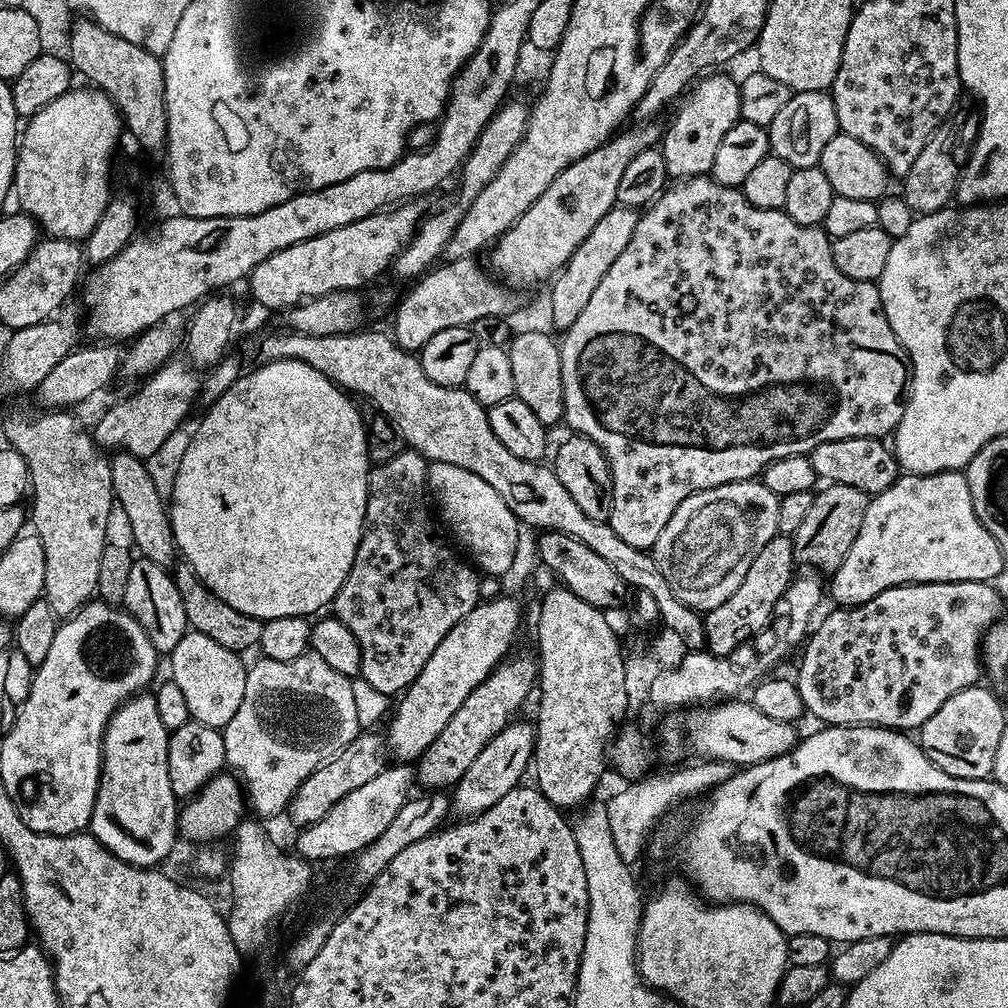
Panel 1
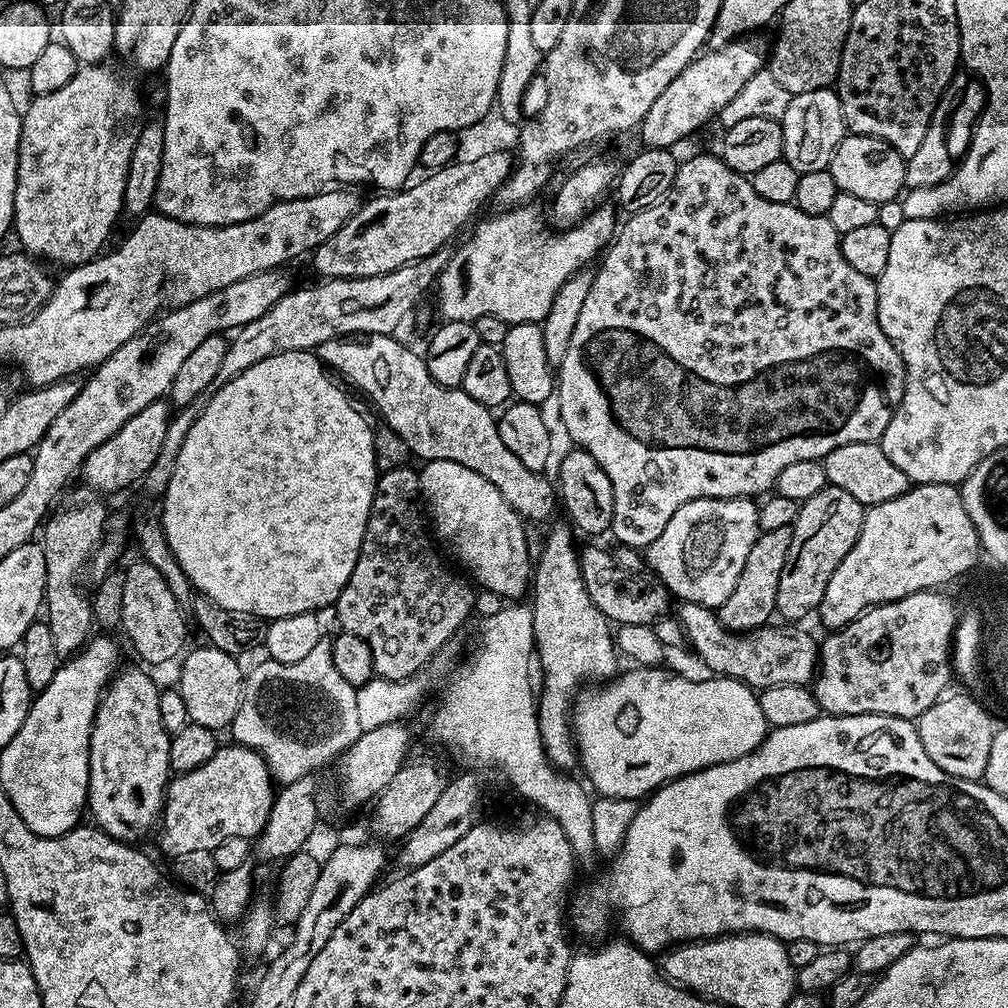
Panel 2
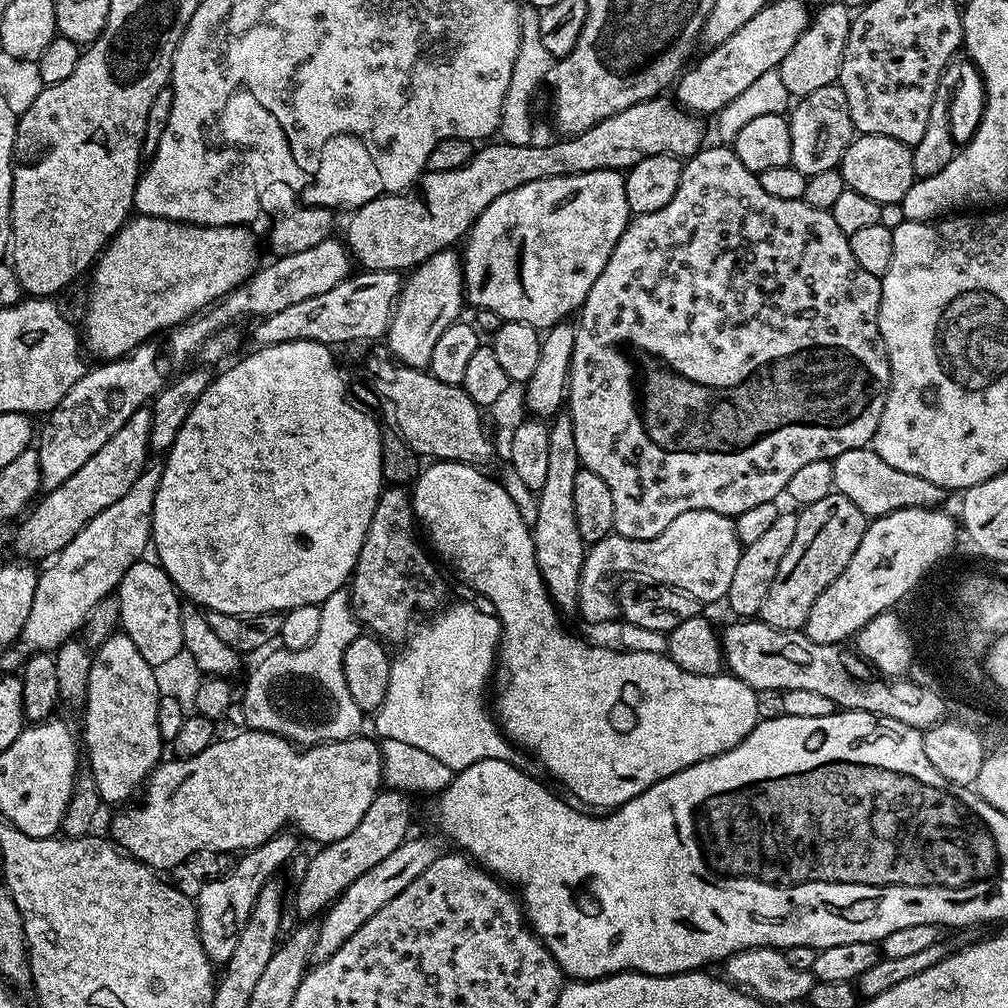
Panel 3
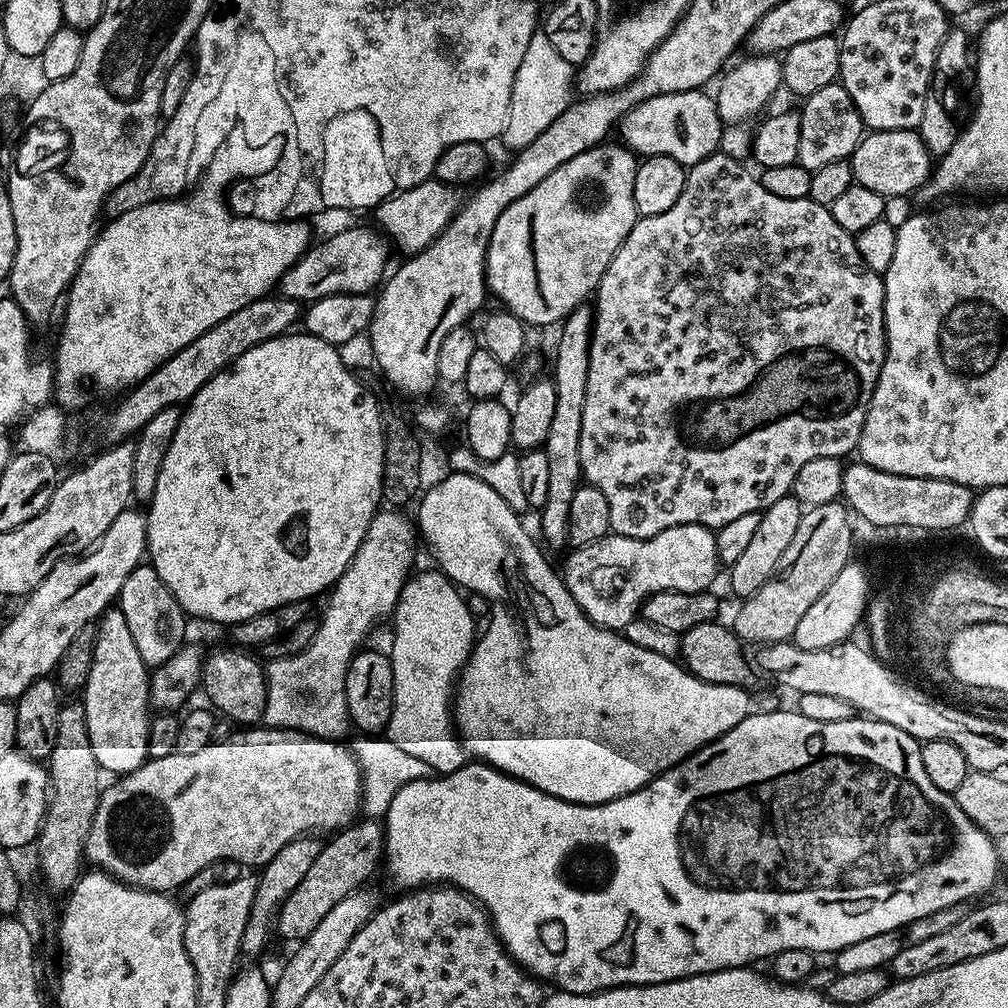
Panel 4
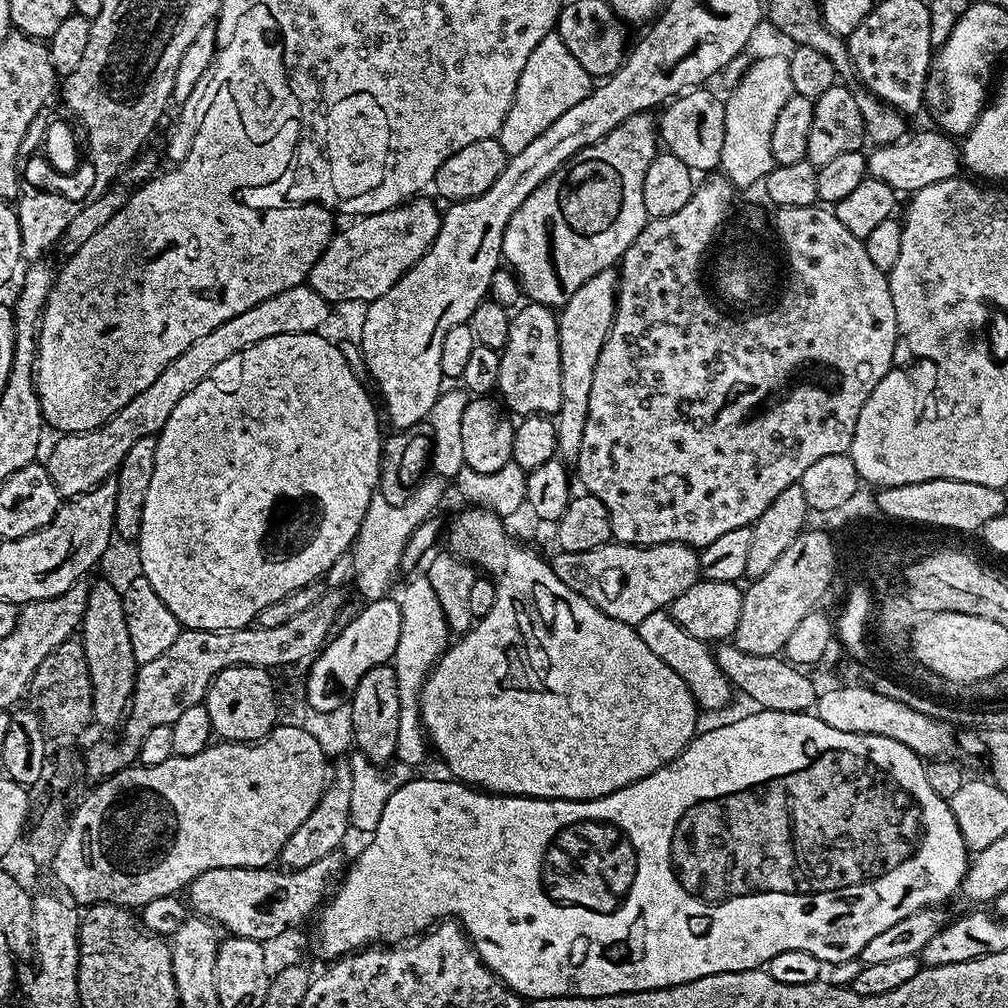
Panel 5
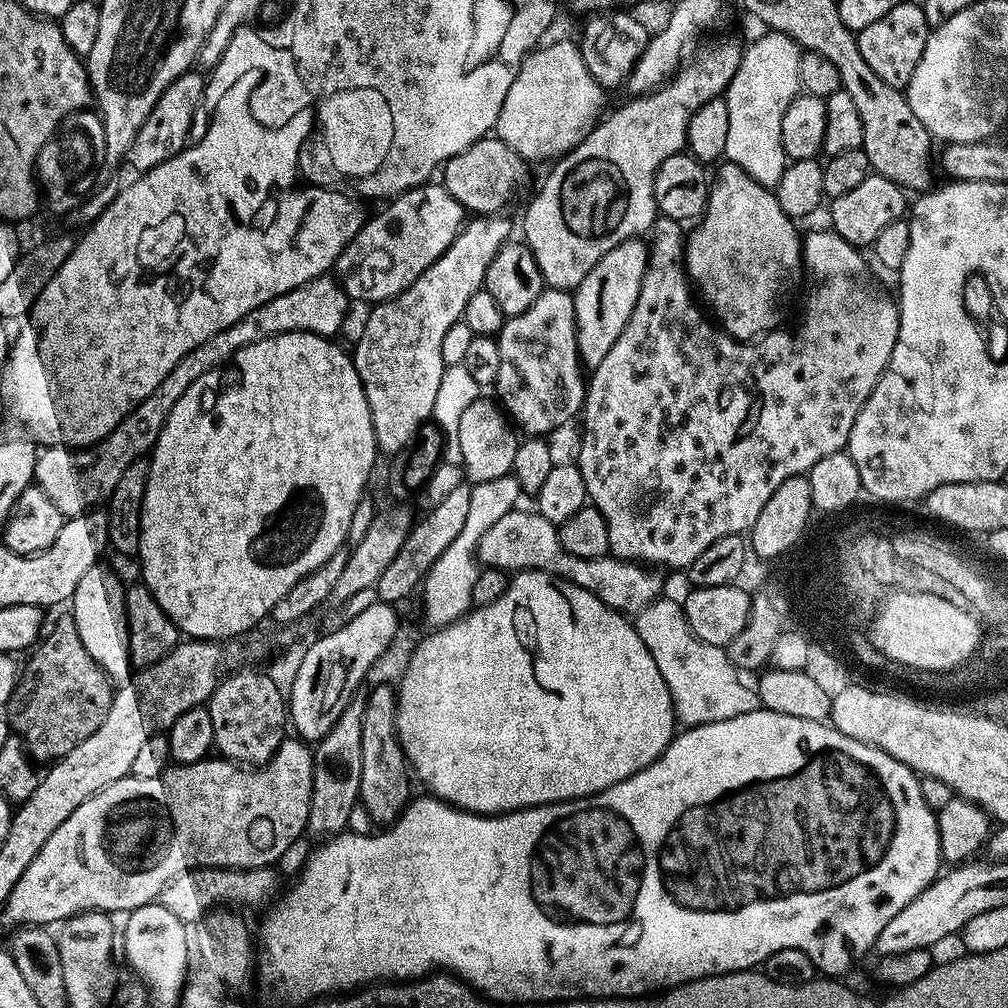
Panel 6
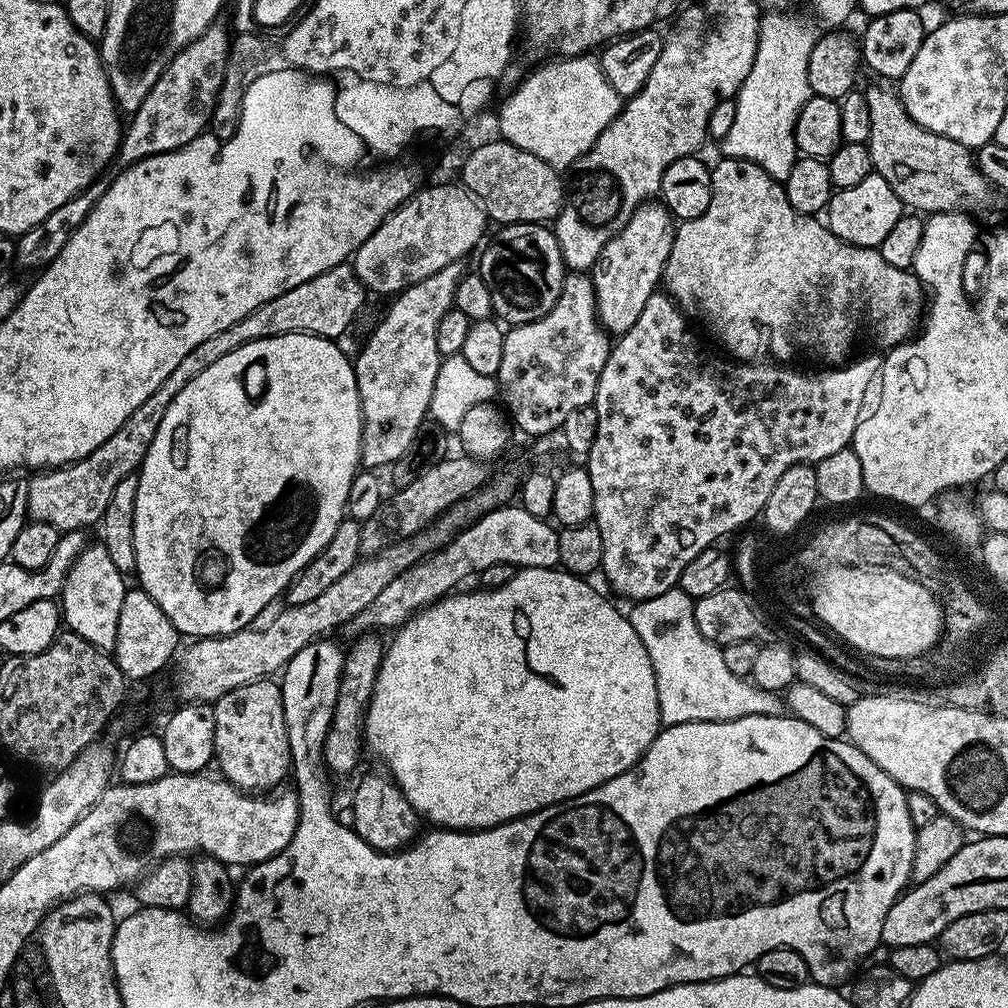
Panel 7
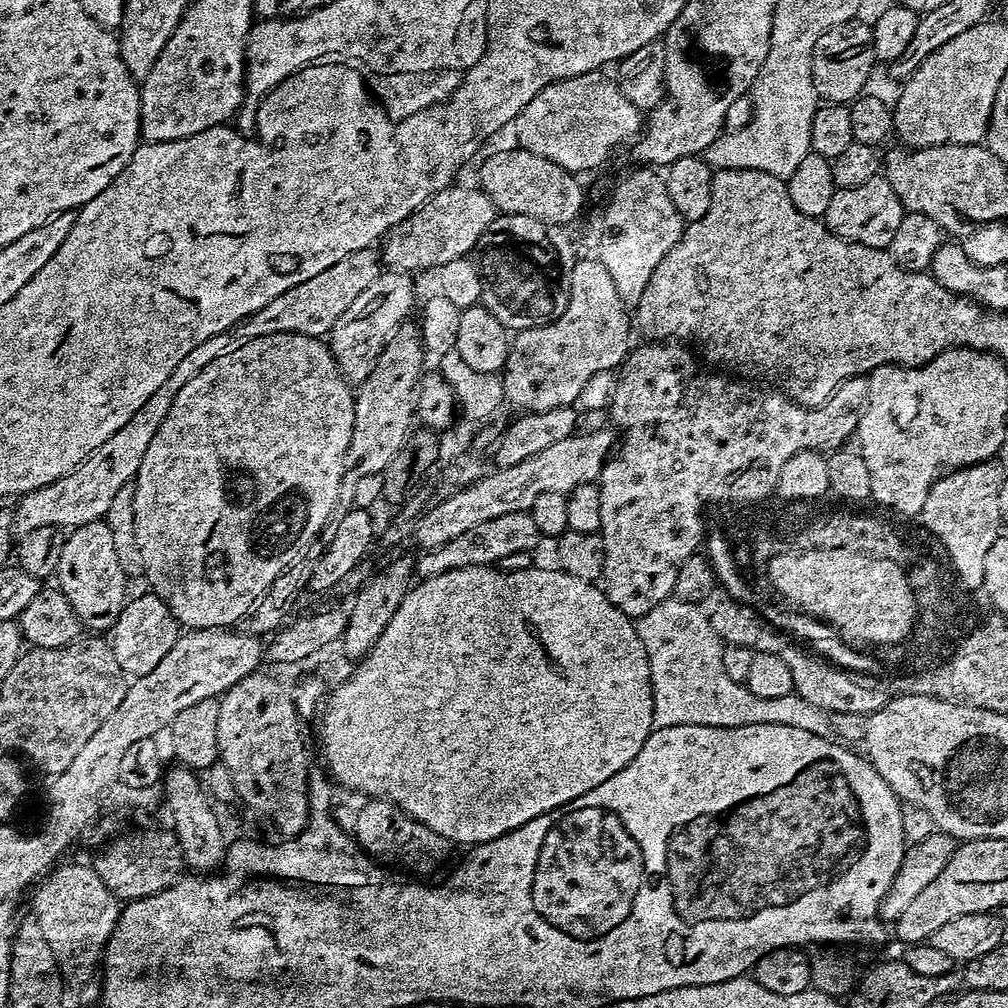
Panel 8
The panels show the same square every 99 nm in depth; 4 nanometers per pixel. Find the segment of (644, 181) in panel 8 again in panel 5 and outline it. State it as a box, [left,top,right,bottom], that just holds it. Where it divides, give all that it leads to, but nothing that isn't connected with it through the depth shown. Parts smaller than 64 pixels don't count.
[554,267,618,462]

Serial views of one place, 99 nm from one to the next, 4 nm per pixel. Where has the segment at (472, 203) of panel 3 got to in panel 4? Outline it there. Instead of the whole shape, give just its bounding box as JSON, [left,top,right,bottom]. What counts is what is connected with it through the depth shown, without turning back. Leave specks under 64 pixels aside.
[375,91,725,254]

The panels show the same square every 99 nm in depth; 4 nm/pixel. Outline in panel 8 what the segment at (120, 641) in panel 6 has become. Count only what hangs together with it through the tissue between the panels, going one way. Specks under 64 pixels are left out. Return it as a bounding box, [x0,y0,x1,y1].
[54,519,129,634]

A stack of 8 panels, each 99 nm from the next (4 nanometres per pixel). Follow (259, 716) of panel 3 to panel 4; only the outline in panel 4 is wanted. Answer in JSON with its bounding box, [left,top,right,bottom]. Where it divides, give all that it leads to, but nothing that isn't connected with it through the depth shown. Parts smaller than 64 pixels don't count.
[262,511,418,740]

